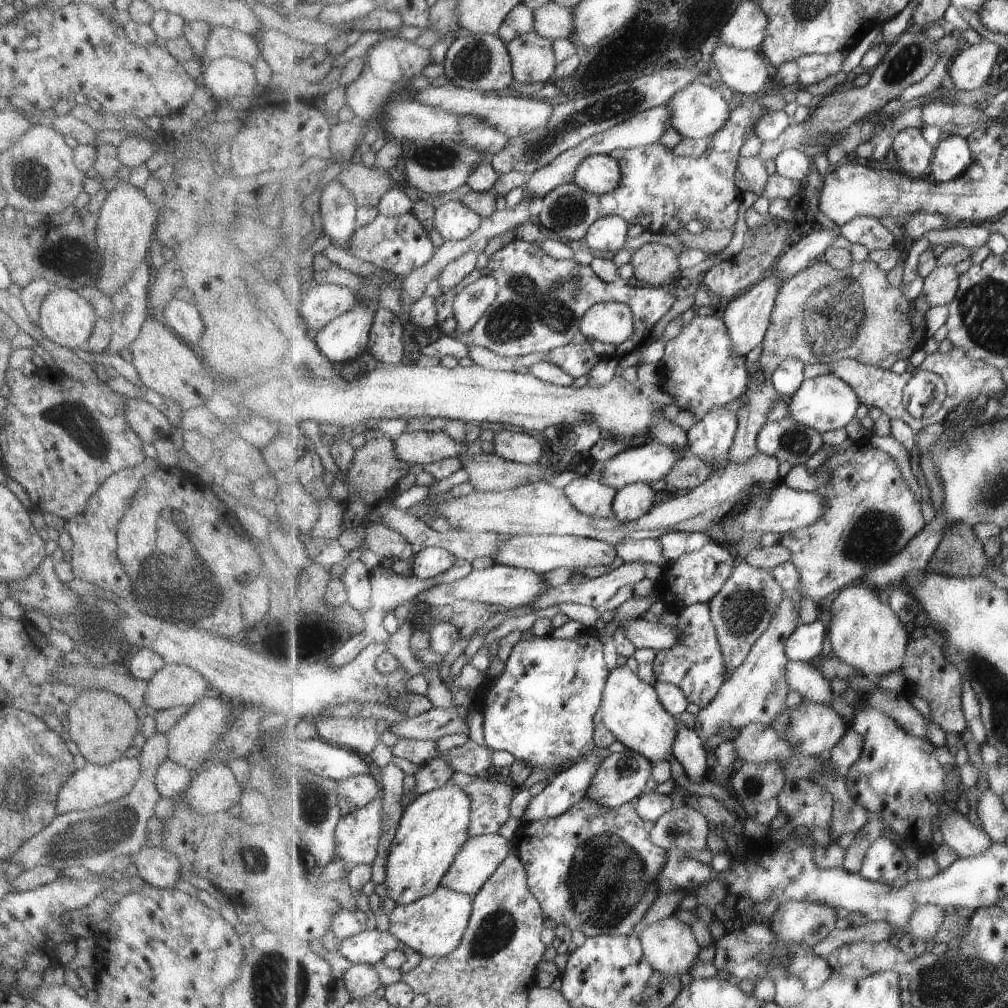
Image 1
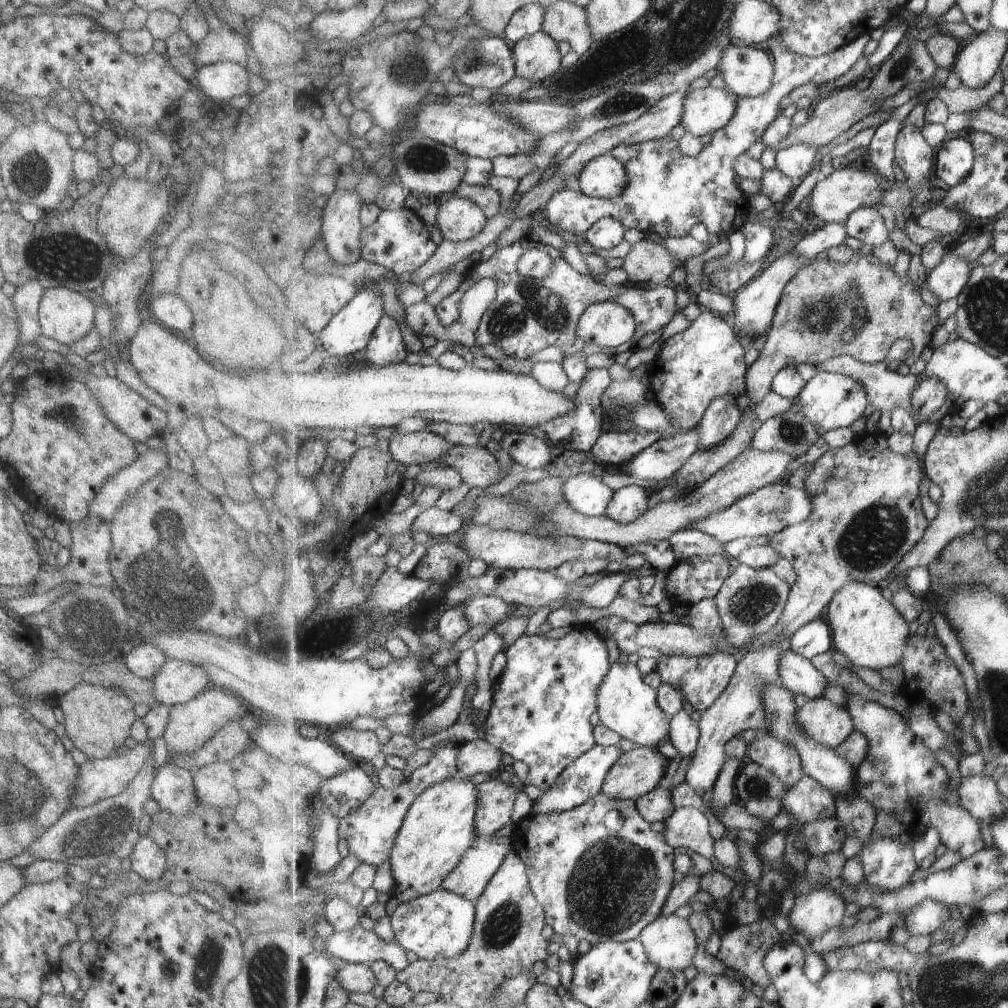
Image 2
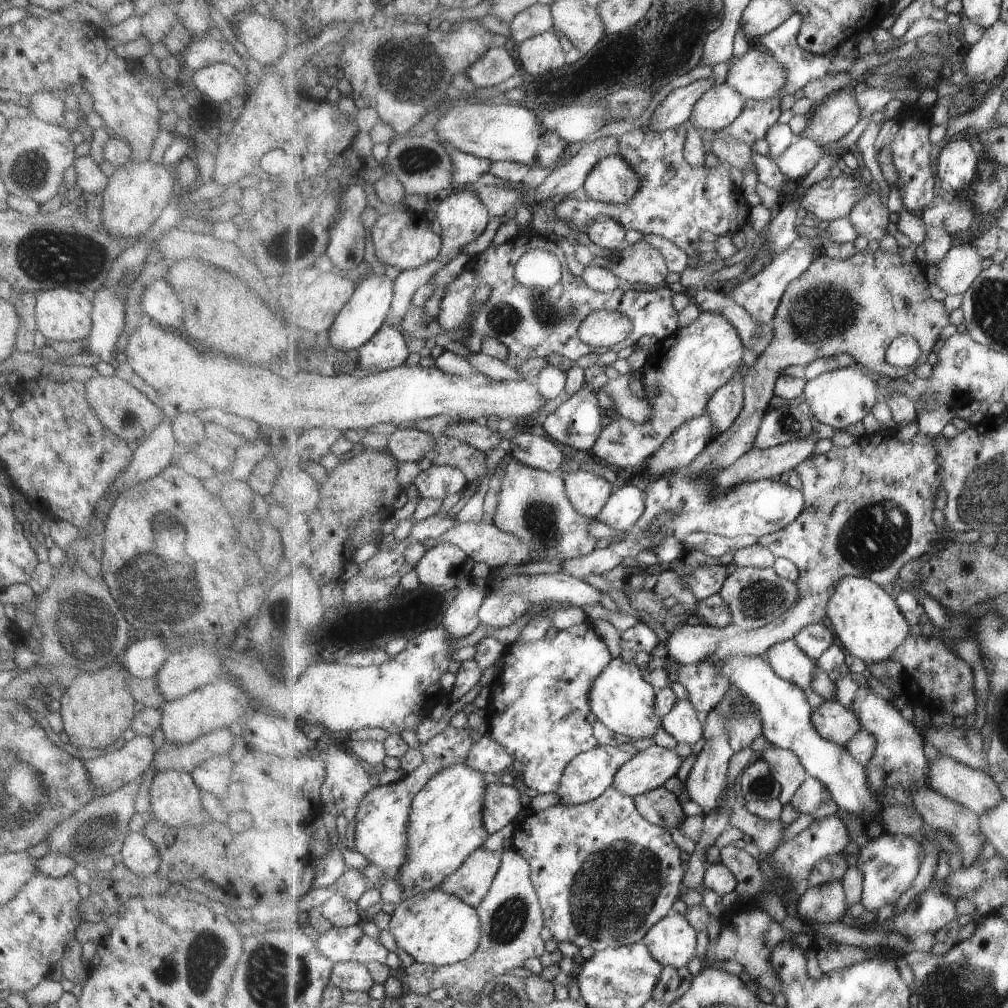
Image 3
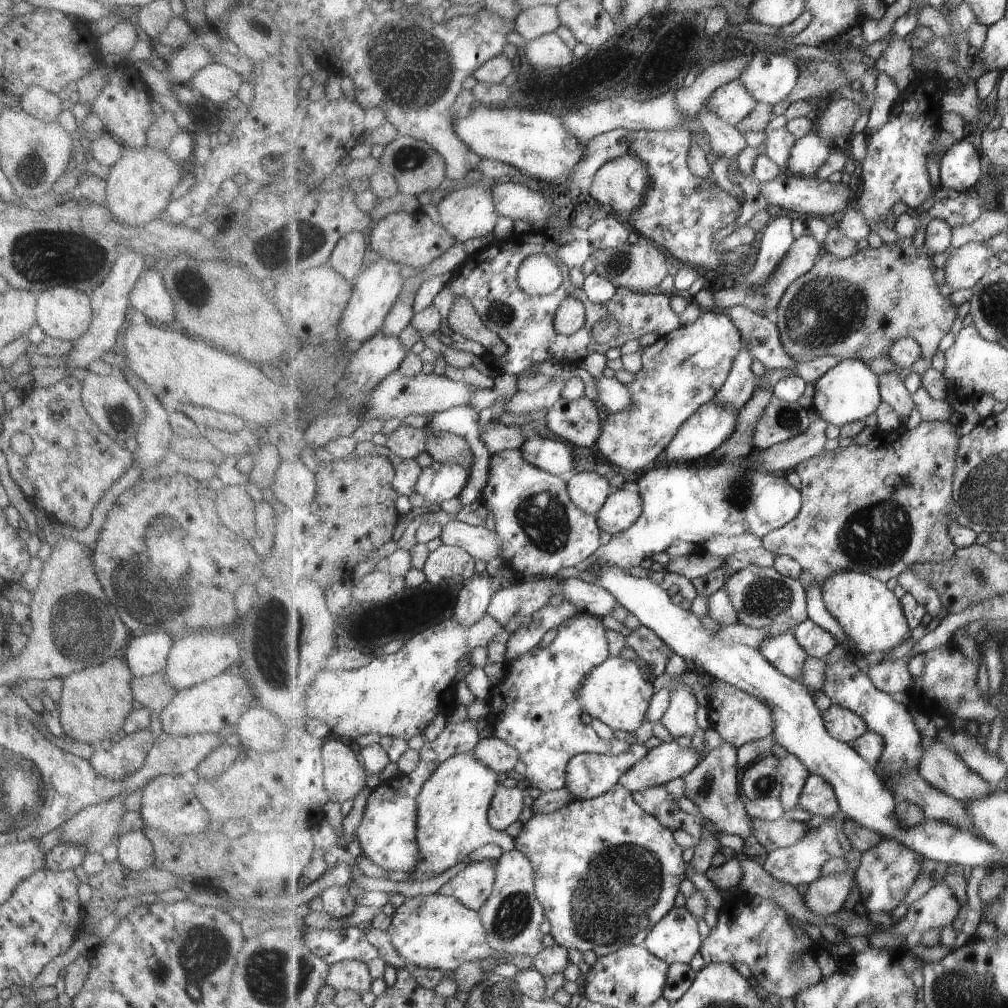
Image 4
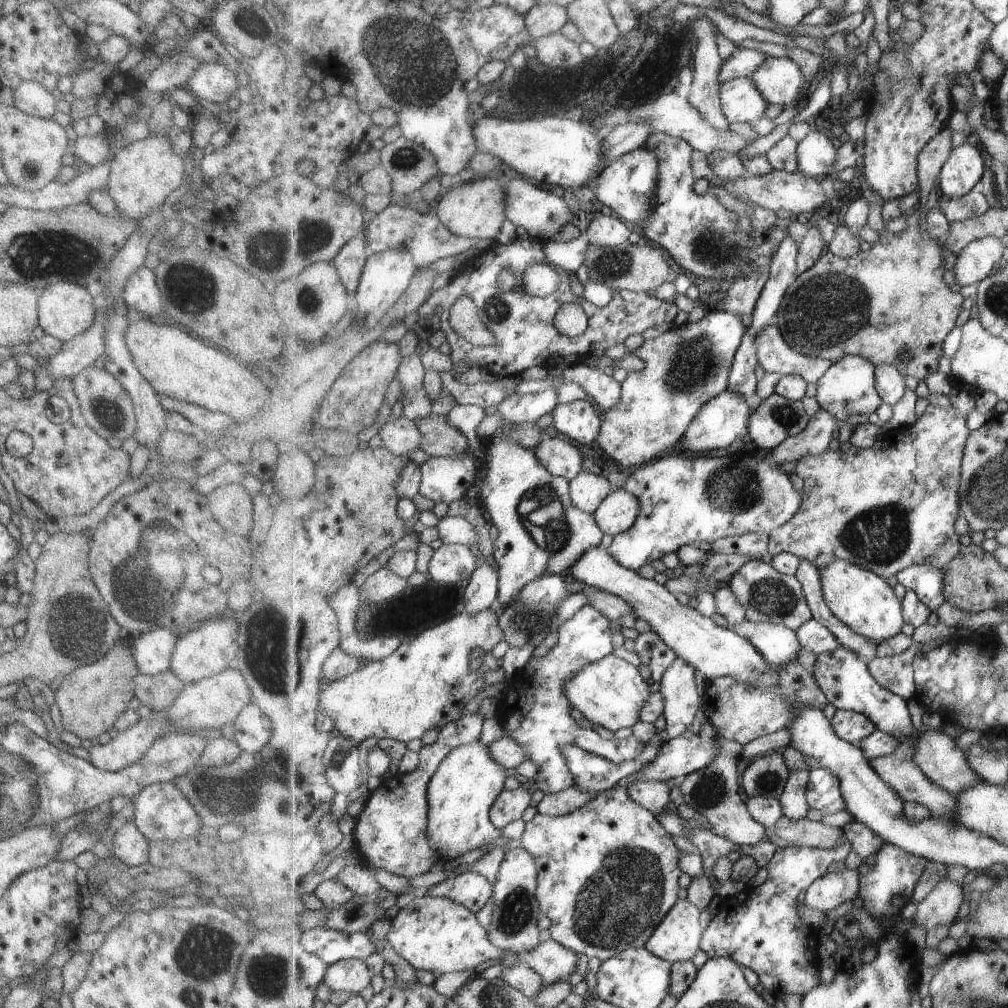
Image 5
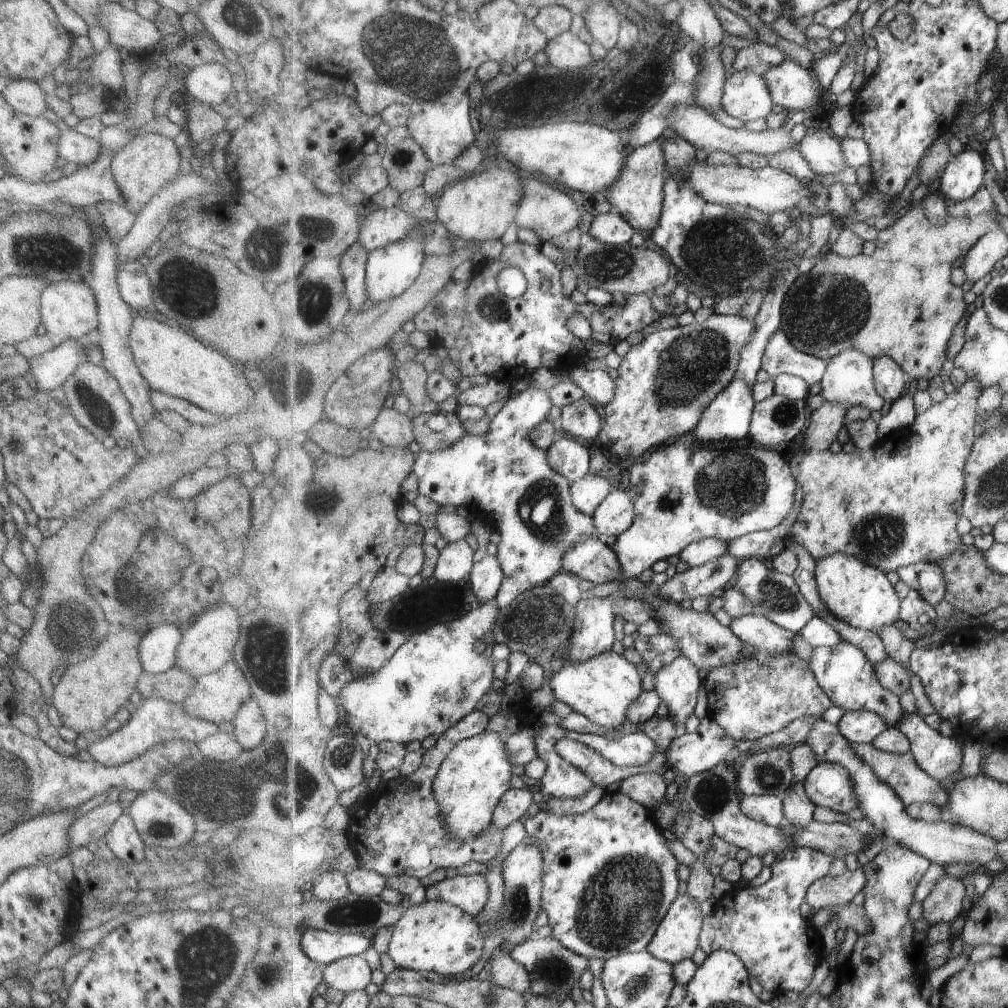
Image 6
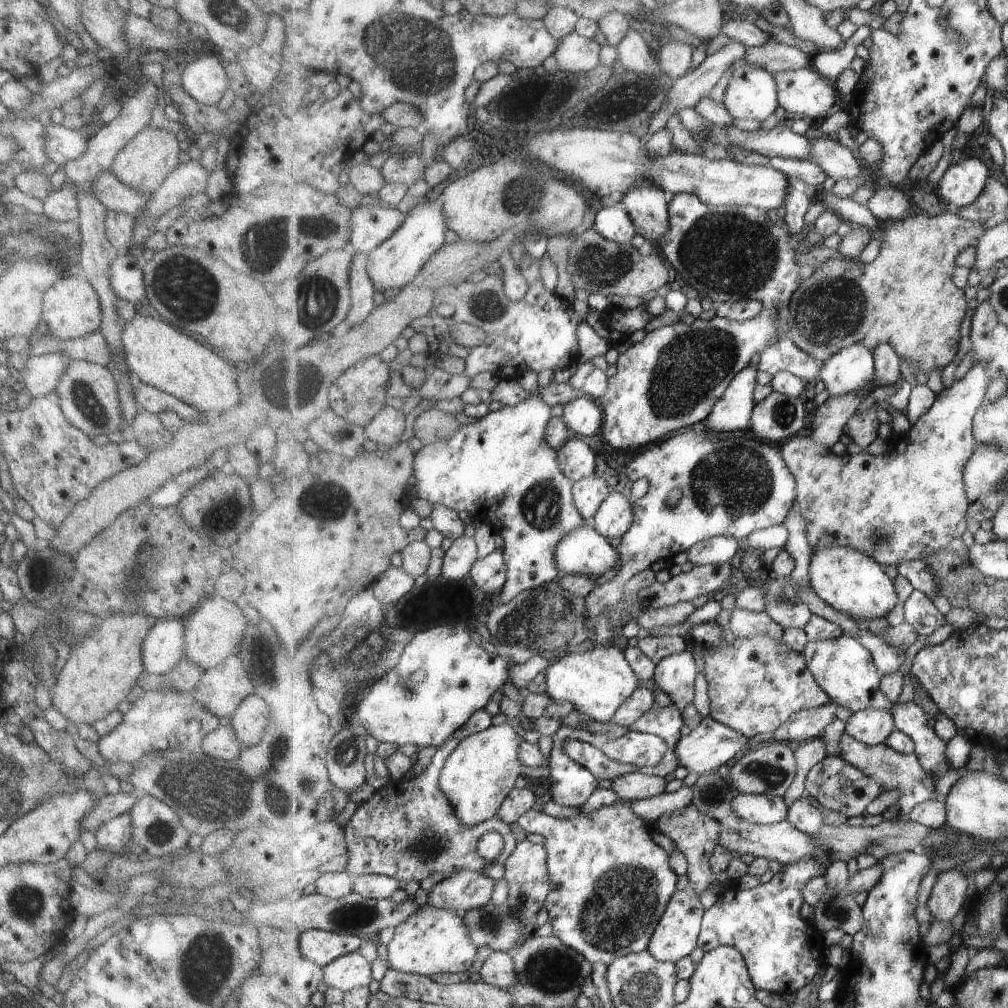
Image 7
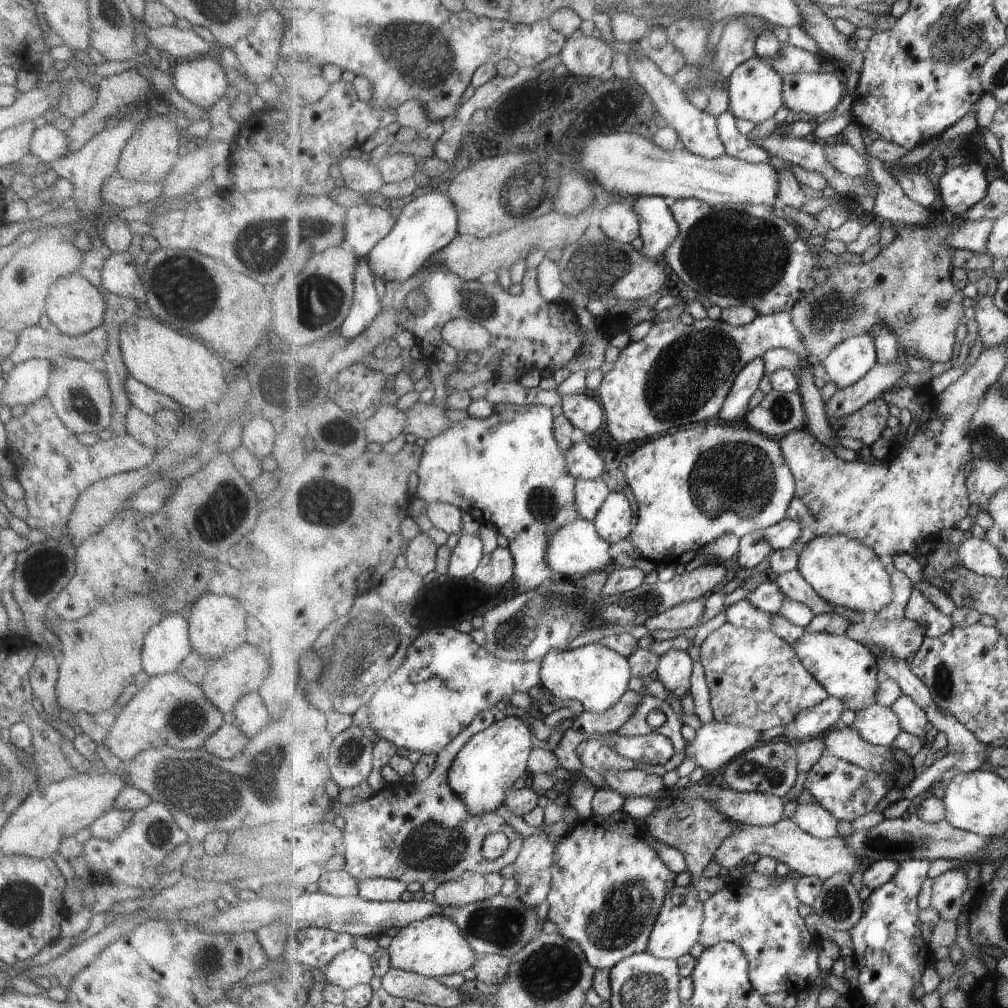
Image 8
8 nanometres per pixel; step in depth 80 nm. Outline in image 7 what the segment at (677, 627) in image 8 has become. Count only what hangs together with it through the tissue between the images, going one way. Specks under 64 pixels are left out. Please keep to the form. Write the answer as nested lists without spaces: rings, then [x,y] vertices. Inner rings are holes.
[[[685,600],[678,605],[663,607],[662,609],[641,609],[634,621],[647,630],[653,630],[656,626],[673,626],[683,624],[696,611],[693,602]]]

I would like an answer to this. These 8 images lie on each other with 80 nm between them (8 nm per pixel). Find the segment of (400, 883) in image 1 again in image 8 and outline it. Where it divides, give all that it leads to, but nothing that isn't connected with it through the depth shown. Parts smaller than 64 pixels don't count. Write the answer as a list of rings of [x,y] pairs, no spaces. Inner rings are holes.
[[[508,715],[492,724],[487,730],[472,736],[471,740],[465,744],[461,752],[455,757],[455,762],[453,762],[453,766],[448,772],[449,786],[475,815],[486,815],[499,810],[499,806],[505,804],[513,784],[519,778],[529,777],[528,760],[529,755],[532,754],[533,736],[526,720],[523,722],[519,717]]]

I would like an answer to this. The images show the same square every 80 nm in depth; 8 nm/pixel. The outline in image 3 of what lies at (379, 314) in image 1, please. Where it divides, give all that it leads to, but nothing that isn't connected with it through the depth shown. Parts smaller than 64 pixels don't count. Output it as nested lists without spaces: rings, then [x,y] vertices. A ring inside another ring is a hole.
[[[385,323],[379,332],[359,350],[359,370],[363,375],[394,369],[407,362],[406,336],[395,325]]]

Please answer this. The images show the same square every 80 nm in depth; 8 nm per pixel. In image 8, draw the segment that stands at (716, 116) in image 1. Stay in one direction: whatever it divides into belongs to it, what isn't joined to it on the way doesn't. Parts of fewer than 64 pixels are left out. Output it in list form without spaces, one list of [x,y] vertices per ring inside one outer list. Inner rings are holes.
[[[754,57],[738,66],[728,78],[729,108],[737,118],[753,121],[755,124],[775,116],[784,106],[784,75],[780,75],[763,58]]]

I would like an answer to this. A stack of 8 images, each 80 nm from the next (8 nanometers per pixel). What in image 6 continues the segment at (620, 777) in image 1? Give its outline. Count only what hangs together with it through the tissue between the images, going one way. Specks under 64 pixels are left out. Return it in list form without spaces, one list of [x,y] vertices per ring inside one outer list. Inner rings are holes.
[[[711,717],[700,721],[693,733],[677,737],[668,748],[668,768],[684,776],[712,769],[727,758],[737,740]]]

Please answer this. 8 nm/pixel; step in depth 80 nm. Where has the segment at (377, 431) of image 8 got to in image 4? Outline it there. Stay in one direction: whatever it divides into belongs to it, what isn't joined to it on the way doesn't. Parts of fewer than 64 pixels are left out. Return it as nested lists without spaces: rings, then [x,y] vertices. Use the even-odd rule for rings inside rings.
[[[401,425],[386,437],[387,447],[399,457],[414,459],[421,452],[427,452],[425,428]]]

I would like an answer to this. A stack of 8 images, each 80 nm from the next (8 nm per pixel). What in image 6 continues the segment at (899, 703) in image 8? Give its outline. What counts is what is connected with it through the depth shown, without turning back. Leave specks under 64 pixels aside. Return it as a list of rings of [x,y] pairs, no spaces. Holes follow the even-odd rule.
[[[905,713],[905,718],[896,726],[910,740],[910,751],[913,753],[917,764],[939,782],[950,781],[948,788],[953,790],[955,782],[963,778],[961,766],[963,766],[963,750],[961,745],[953,736],[948,737],[939,733],[939,730],[933,730],[923,716],[919,714]]]

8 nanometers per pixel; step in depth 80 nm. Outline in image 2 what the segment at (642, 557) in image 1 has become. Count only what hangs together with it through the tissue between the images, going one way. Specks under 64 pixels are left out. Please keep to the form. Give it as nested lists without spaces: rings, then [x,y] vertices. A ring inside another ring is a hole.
[[[668,540],[632,544],[623,550],[627,556],[642,554],[648,565],[655,570],[664,570],[665,573],[668,573],[679,562]]]

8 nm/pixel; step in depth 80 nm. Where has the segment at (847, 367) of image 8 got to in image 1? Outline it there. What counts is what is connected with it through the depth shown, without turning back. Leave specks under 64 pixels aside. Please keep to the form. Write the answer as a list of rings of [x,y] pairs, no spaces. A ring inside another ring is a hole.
[[[833,373],[807,379],[796,393],[785,401],[788,406],[787,416],[799,424],[821,431],[822,435],[827,431],[844,429],[855,418],[862,403],[856,390]]]

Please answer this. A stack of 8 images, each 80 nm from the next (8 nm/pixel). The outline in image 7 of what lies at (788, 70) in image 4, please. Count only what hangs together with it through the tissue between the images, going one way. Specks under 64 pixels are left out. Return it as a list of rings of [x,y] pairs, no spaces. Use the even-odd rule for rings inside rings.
[[[812,66],[774,73],[778,101],[791,114],[803,114],[814,124],[824,120],[839,102],[835,83],[821,76]]]

